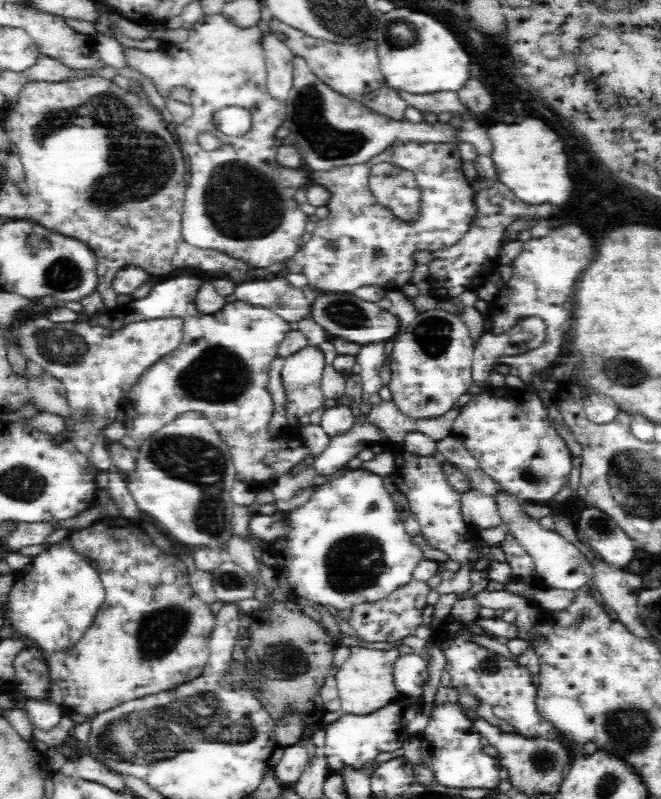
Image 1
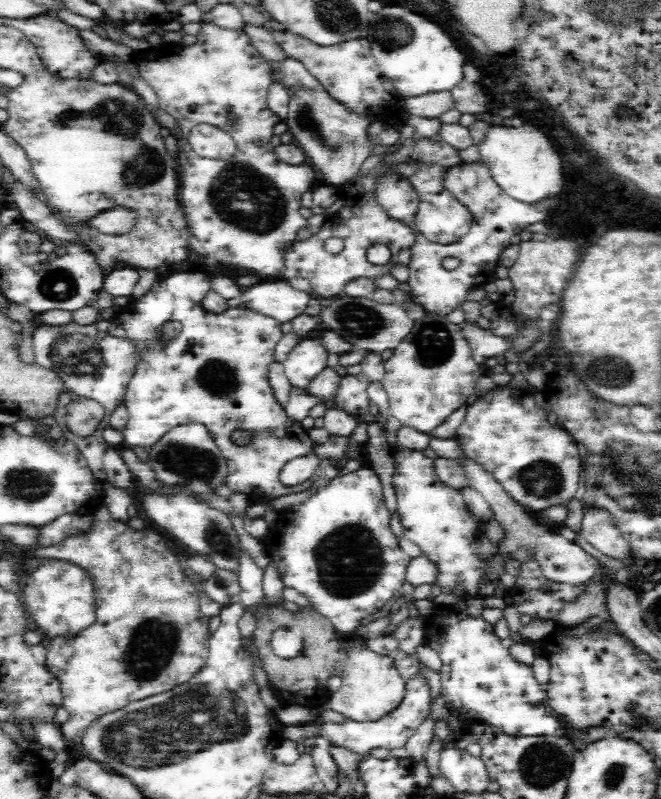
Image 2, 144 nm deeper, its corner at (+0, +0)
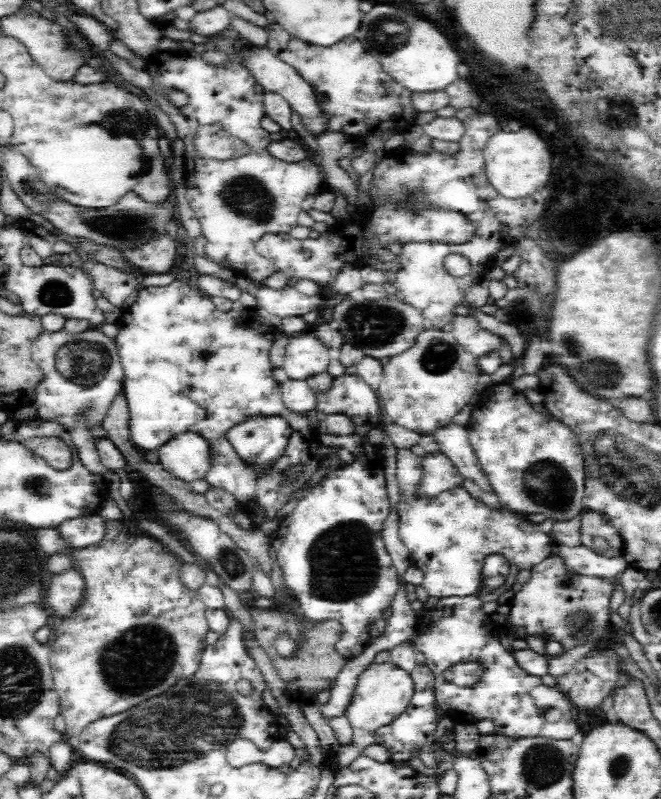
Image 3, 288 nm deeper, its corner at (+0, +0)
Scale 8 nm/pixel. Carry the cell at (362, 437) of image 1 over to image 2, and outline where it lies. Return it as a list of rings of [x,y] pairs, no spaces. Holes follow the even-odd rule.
[[[178,272],[162,282],[156,280],[142,298],[134,298],[132,304],[120,308],[116,318],[110,320],[108,332],[116,338],[128,338],[142,352],[124,398],[130,414],[130,422],[122,434],[124,444],[150,448],[168,430],[194,420],[206,426],[226,458],[228,476],[224,484],[234,494],[248,496],[250,506],[302,494],[314,486],[316,476],[298,486],[284,486],[280,480],[282,468],[308,452],[320,462],[342,458],[346,438],[330,436],[326,444],[316,444],[308,436],[308,430],[302,428],[302,422],[290,420],[286,408],[276,402],[270,386],[270,366],[274,364],[274,348],[284,336],[280,332],[282,324],[244,306],[238,308],[238,304],[226,308],[222,314],[210,314],[202,306],[208,290],[210,278],[206,274]],[[166,322],[182,322],[180,336],[162,340],[158,330]],[[234,430],[254,430],[254,444],[244,448],[230,442]]]

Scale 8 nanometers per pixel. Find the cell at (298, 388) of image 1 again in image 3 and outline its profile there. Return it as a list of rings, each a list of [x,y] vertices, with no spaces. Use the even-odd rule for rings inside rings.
[[[310,332],[290,336],[284,354],[284,370],[292,380],[306,380],[328,370],[330,350]]]

